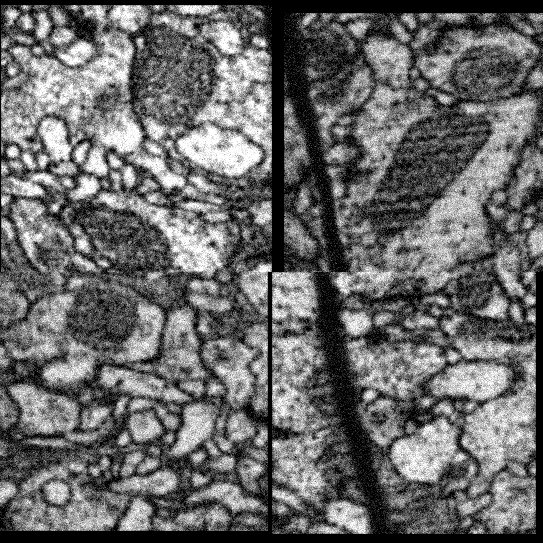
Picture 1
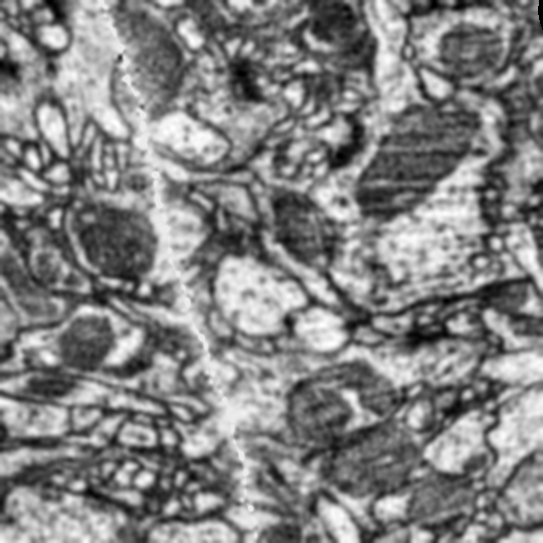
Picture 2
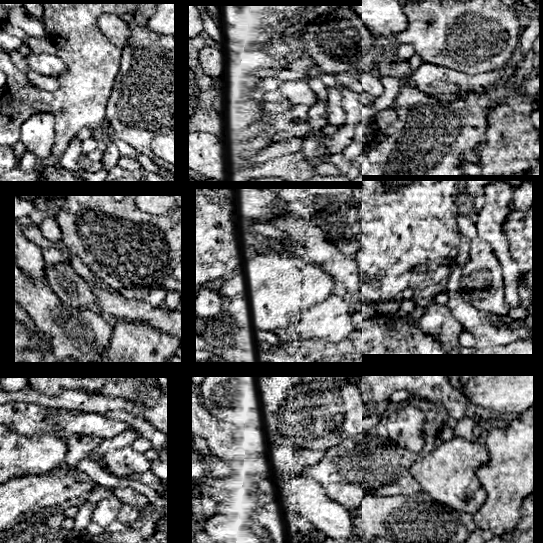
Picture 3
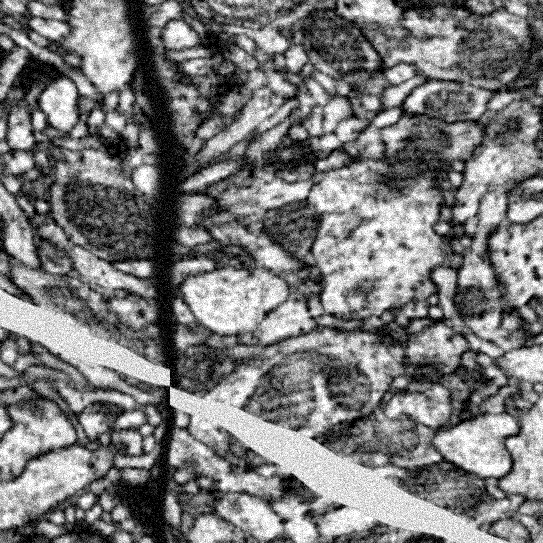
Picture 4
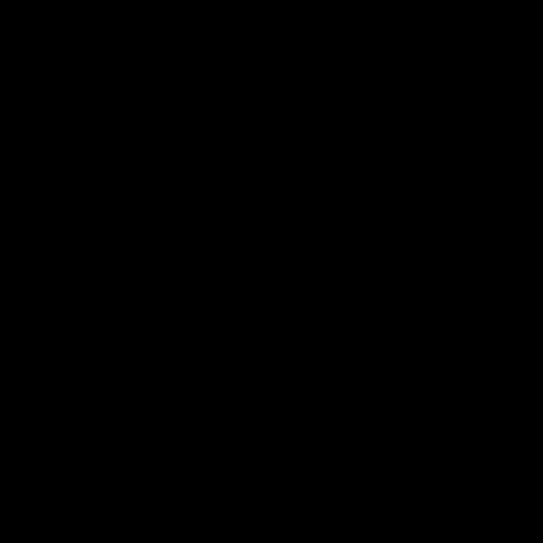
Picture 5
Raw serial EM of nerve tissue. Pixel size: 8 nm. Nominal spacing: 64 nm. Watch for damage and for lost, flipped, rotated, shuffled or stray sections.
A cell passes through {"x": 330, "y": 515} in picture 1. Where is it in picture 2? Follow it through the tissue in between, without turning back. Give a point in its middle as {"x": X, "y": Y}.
{"x": 339, "y": 523}

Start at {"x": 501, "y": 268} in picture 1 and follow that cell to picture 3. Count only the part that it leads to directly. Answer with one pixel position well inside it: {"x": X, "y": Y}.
{"x": 491, "y": 220}

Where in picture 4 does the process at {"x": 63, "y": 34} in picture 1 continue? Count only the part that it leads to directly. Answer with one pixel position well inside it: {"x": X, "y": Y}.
{"x": 41, "y": 11}

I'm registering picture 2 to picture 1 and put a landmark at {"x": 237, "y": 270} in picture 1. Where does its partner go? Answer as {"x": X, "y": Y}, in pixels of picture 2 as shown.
{"x": 208, "y": 262}

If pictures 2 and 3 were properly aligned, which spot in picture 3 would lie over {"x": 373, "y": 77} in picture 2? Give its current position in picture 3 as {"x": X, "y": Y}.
{"x": 370, "y": 71}

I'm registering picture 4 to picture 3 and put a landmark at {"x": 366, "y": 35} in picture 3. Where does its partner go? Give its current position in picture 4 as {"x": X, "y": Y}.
{"x": 365, "y": 45}

